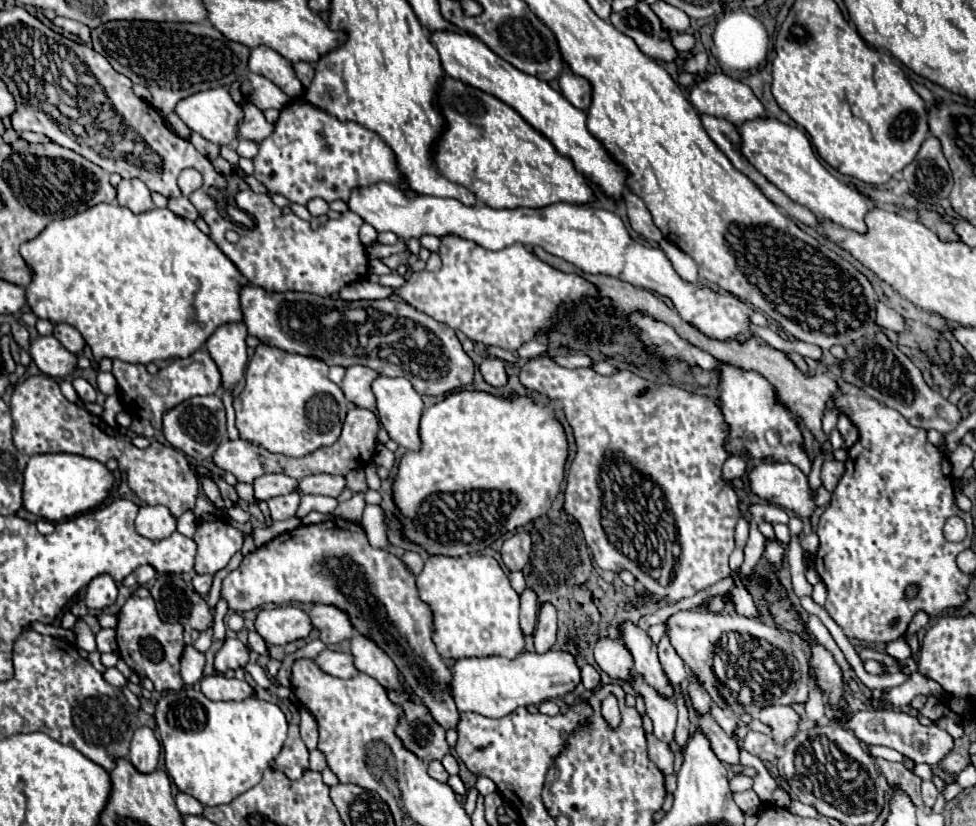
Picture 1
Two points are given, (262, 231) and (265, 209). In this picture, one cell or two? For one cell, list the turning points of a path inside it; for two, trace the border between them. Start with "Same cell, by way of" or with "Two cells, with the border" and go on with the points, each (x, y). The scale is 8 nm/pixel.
Same cell, by way of (262, 220)

